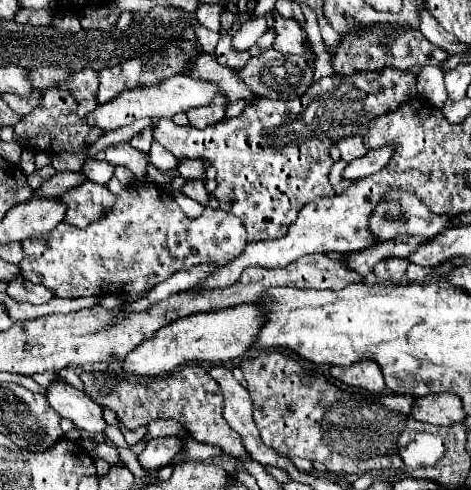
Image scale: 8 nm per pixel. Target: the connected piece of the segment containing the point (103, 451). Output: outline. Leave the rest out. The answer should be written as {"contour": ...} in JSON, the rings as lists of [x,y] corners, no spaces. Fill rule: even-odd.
{"contour":[[[101,442],[95,450],[91,450],[91,456],[99,456],[99,458],[105,458],[111,466],[121,466],[123,468],[123,462],[117,454],[117,448],[115,446],[109,446],[107,442]]]}

